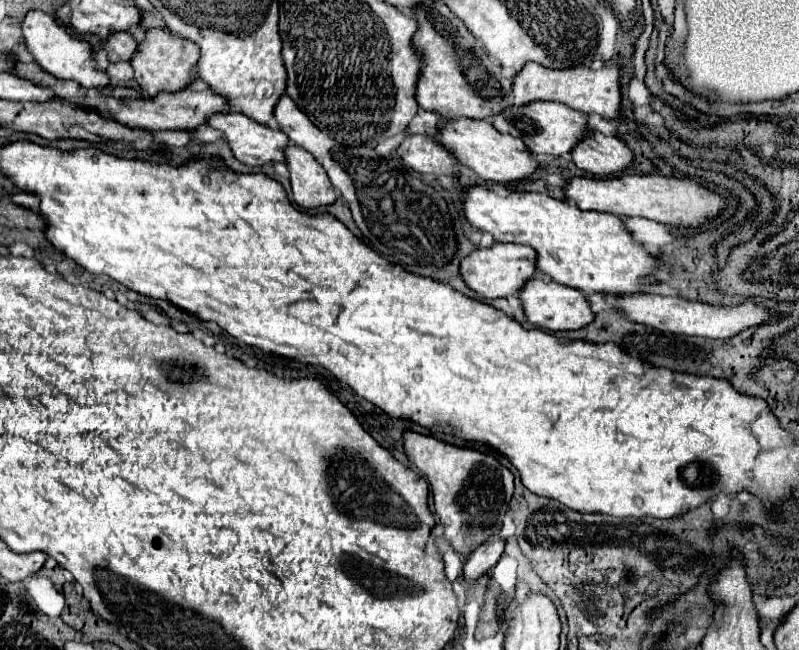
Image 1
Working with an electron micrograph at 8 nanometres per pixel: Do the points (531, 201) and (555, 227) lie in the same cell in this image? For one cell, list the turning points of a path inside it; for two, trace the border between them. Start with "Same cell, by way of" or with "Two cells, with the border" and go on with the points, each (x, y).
Same cell, by way of (543, 215)

